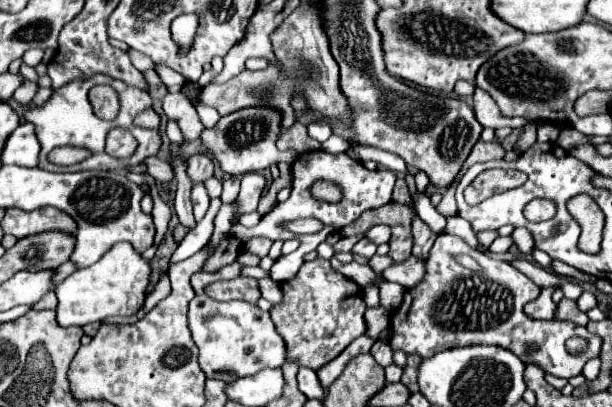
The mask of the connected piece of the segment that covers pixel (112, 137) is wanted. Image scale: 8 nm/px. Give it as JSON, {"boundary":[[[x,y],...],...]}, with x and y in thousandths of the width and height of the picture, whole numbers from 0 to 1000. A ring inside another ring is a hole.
{"boundary":[[[183,314],[173,339],[173,369],[186,388],[212,388],[222,373],[222,339],[212,329],[212,319],[203,314]]]}

